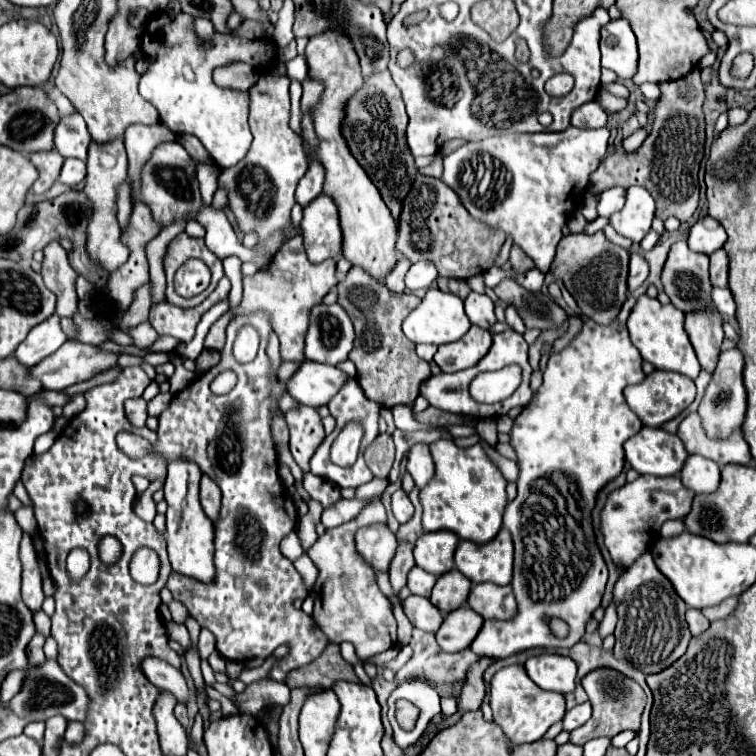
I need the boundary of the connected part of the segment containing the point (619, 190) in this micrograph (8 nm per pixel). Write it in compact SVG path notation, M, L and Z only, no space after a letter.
M613 187L607 189L605 193L599 195L597 201L597 213L599 217L611 217L613 213L617 213L625 203L625 189L623 187Z

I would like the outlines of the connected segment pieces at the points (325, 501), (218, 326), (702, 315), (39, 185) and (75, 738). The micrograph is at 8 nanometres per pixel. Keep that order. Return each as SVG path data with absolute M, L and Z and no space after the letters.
M305 473L303 487L311 495L311 499L319 501L325 509L333 507L341 499L341 487L335 487L335 483L327 481L327 479L319 479L311 473Z
M225 313L217 323L213 323L211 333L207 333L205 343L203 343L205 349L209 349L209 351L221 351L223 349L223 331L227 327L227 321L229 321L229 317Z
M691 311L685 313L685 331L697 353L703 369L713 373L719 357L719 347L723 343L721 315L717 311Z
M51 149L51 151L41 151L41 153L39 151L31 153L29 159L39 171L39 179L33 183L33 191L41 195L57 181L61 165L63 165L63 157L55 149Z
M71 721L71 723L67 725L67 731L65 731L65 741L71 743L71 745L75 745L75 743L81 743L83 737L85 737L85 727L83 727L83 723Z

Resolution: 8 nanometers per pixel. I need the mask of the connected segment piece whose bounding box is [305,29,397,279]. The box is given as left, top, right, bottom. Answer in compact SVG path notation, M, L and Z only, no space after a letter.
M327 29L309 39L305 47L305 59L309 67L309 77L323 83L323 95L319 103L311 111L315 135L319 139L315 147L315 157L325 167L325 185L323 193L329 195L337 209L343 233L343 257L353 265L363 267L369 275L385 279L387 271L395 263L395 241L397 241L397 227L383 203L377 187L371 183L363 167L351 155L345 137L341 135L341 123L345 115L347 101L363 87L359 57L351 39L341 29Z

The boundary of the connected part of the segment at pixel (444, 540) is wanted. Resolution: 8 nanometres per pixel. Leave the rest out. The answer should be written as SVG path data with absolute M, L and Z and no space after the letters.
M435 531L435 533L423 533L415 541L415 563L417 567L433 573L443 575L453 569L453 553L459 539L451 531Z

